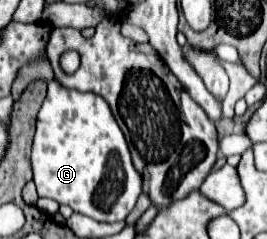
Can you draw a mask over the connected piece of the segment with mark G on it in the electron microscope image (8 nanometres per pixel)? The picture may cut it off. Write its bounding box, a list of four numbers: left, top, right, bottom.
[33,80,143,222]

